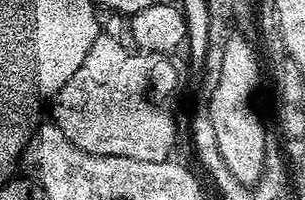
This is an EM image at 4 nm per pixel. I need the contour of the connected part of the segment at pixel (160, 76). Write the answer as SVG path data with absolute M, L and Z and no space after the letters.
M99 33L95 37L92 48L88 48L88 56L84 56L84 64L72 72L68 84L64 84L64 88L54 95L52 122L76 148L84 152L132 157L142 161L164 161L174 154L174 141L178 138L174 118L166 107L166 97L173 92L178 82L178 70L167 55L147 54L123 42L117 42L110 34Z

